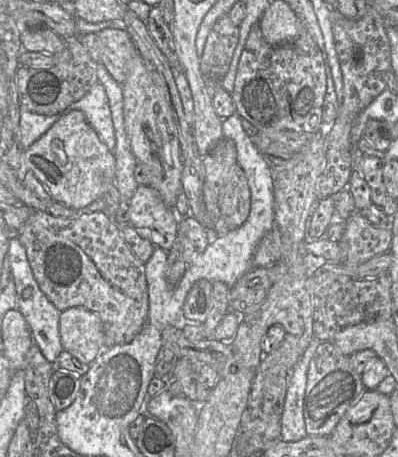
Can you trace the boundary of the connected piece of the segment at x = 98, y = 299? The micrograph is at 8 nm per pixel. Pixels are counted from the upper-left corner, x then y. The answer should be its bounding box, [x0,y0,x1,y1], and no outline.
[18,210,149,344]

